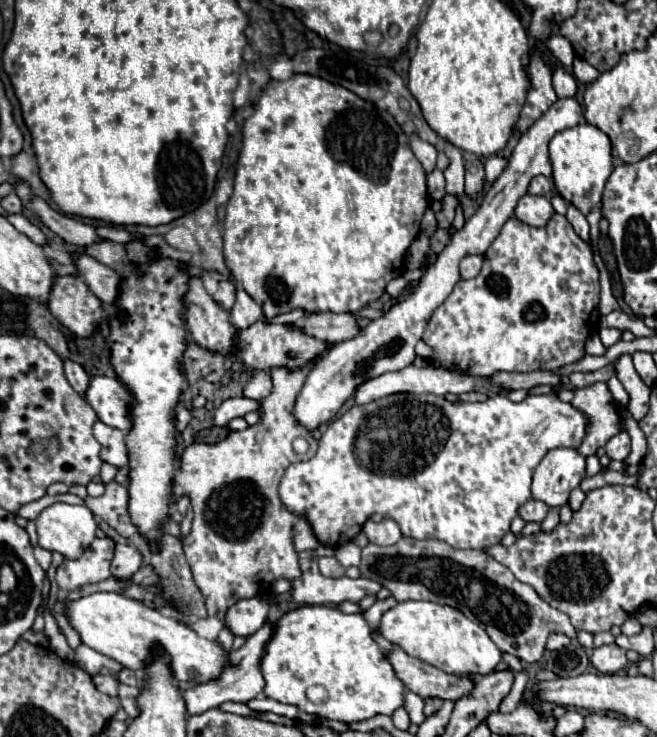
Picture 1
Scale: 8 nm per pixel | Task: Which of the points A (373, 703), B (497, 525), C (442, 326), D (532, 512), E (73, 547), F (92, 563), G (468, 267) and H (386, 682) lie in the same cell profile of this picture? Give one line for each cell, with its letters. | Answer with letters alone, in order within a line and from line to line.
A H
B
C
D
E
F
G

